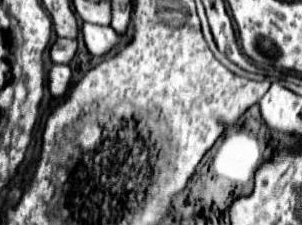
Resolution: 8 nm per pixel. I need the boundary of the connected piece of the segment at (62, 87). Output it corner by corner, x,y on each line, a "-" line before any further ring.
53,64
49,70
49,90
53,96
61,98
67,94
71,84
71,68
69,66
61,66
61,64

